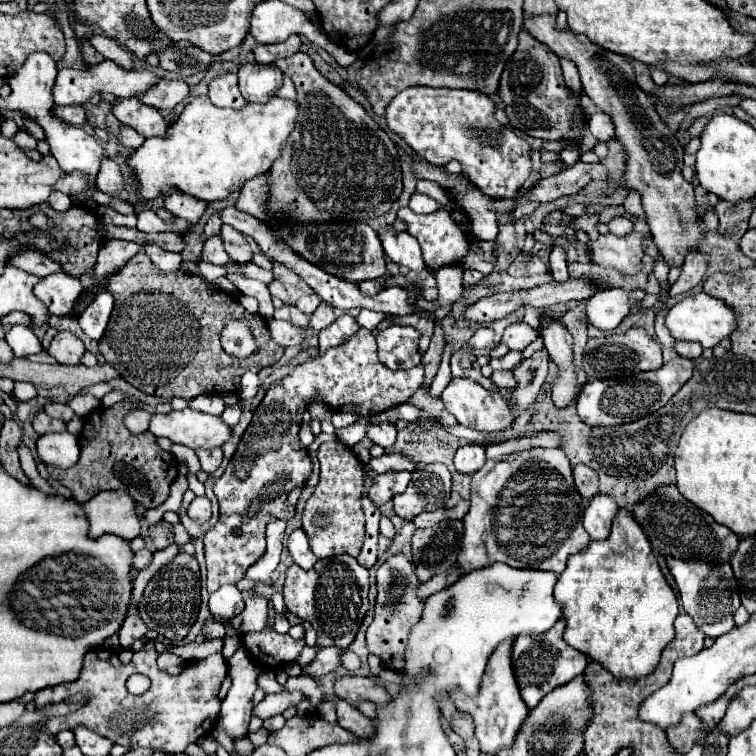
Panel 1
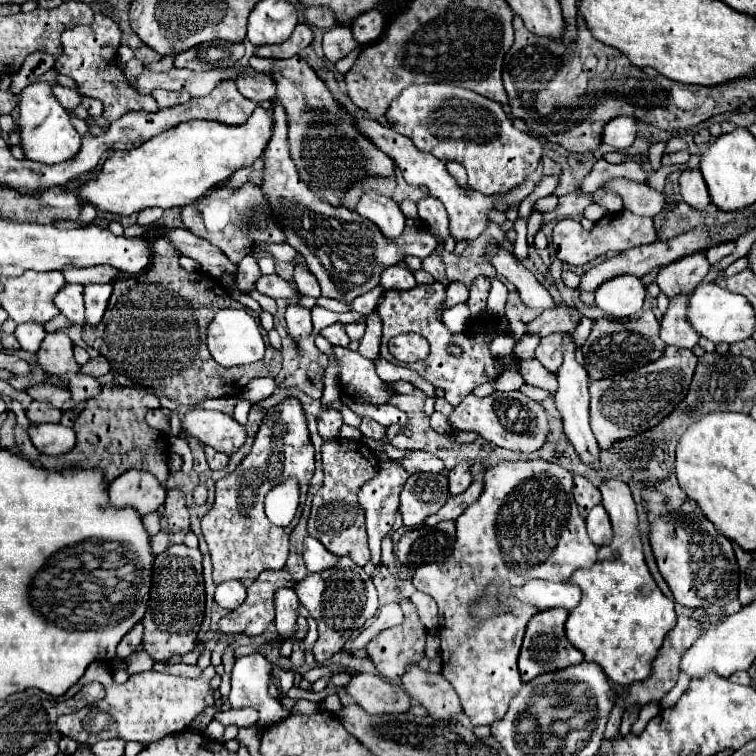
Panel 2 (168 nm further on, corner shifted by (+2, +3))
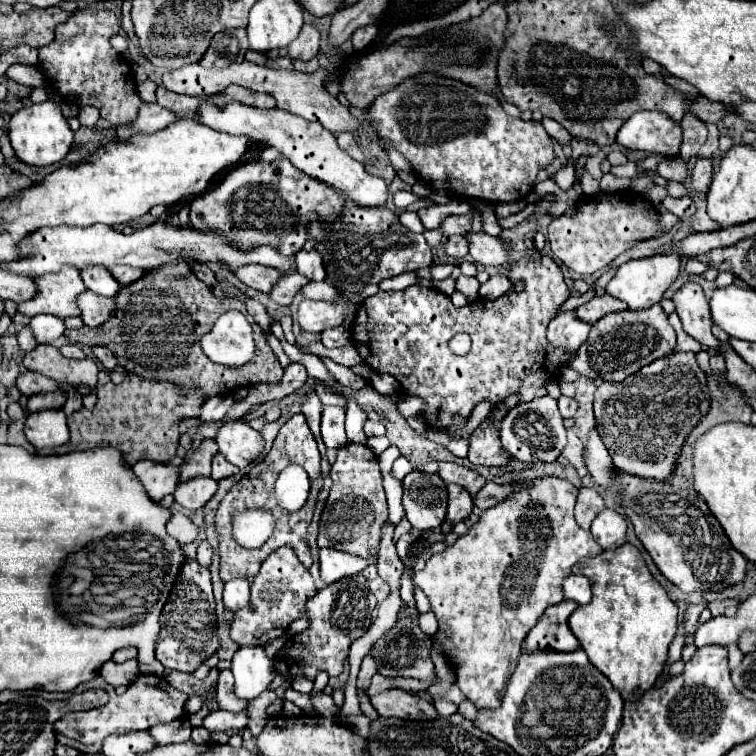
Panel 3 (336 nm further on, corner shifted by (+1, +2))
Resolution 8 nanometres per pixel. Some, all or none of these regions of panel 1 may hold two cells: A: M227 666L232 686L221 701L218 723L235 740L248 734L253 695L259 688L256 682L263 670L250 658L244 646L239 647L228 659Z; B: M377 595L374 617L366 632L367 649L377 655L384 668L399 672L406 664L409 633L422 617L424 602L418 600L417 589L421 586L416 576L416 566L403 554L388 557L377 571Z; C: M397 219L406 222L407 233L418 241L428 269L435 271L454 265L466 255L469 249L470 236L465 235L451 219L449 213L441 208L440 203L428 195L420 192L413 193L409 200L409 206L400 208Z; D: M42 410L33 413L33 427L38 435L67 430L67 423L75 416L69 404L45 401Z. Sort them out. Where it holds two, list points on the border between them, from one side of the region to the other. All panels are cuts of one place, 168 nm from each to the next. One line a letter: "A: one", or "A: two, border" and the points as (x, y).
A: one
B: one
C: two, border (408, 208), (416, 213), (429, 213), (441, 208)
D: two, border (42, 410), (51, 416), (61, 418), (65, 422)

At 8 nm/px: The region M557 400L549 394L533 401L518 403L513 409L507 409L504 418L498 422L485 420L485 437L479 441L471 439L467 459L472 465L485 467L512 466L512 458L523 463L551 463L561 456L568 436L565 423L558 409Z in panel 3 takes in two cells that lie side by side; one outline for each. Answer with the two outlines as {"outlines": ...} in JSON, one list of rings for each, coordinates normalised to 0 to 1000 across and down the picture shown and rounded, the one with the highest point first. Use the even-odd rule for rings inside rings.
{"outlines":[[[[726,521],[705,530],[685,533],[679,541],[671,541],[661,556],[661,579],[665,593],[677,606],[692,612],[729,612],[742,603],[751,577],[747,560],[738,541],[737,529]]],[[[642,556],[642,578],[636,578],[634,583],[620,583],[618,607],[624,615],[668,619],[677,616],[677,603],[663,587],[660,557]]]]}

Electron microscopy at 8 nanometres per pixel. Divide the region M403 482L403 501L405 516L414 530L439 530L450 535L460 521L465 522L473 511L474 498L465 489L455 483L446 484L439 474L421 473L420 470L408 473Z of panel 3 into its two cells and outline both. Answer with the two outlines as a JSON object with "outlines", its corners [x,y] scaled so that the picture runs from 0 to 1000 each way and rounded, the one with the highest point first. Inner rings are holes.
{"outlines":[[[[540,626],[533,638],[536,683],[548,701],[581,701],[589,690],[593,673],[593,651],[581,627]]],[[[602,639],[590,640],[593,651],[593,673],[589,690],[582,696],[585,706],[595,708],[608,689],[615,690],[626,676],[627,659],[615,647]]]]}

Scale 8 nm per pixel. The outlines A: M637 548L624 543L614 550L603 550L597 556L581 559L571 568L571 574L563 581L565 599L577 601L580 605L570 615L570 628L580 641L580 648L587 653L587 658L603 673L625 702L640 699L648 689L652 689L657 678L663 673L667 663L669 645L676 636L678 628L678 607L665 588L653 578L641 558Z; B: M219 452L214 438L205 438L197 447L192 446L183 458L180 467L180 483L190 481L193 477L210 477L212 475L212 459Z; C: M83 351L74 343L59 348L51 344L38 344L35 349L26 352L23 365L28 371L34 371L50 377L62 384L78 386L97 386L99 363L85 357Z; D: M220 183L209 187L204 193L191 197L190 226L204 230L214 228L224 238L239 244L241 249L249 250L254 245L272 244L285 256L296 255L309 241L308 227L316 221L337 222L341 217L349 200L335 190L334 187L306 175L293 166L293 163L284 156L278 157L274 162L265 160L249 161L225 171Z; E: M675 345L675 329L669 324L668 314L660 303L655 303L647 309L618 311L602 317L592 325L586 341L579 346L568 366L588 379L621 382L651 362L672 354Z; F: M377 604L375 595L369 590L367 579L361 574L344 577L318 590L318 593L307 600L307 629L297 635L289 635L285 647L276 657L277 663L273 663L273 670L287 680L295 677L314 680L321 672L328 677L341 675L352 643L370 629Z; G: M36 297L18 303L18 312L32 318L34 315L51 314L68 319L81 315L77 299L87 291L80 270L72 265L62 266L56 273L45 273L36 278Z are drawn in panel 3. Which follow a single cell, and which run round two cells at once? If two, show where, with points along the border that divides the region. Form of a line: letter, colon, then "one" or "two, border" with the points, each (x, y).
A: two, border (571, 574), (583, 574), (593, 581), (590, 600), (580, 605)
B: one
C: two, border (59, 349), (68, 358), (86, 358)
D: one
E: one
F: one
G: one

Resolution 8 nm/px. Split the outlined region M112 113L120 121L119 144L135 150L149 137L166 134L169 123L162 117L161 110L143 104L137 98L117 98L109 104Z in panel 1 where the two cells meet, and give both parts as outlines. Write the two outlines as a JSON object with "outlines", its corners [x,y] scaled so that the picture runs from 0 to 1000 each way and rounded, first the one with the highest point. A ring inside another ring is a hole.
{"outlines":[[[[155,130],[144,139],[160,164],[177,169],[184,177],[190,179],[192,184],[220,177],[224,163],[214,155],[216,147],[189,138],[181,130]]],[[[168,164],[159,165],[157,190],[167,197],[179,198],[190,190],[192,181]]]]}

